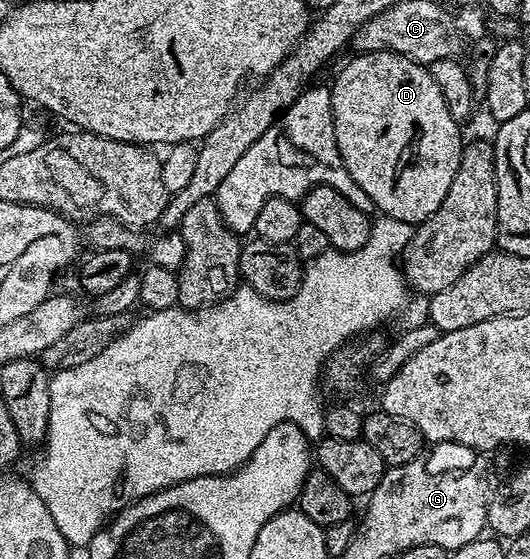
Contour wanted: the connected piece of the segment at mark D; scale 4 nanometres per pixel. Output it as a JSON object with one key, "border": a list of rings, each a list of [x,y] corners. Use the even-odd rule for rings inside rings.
{"border":[[[368,51],[354,56],[339,71],[335,83],[330,84],[331,100],[333,101],[333,125],[335,126],[335,136],[337,137],[337,149],[343,158],[345,169],[349,169],[349,177],[357,181],[365,193],[369,193],[369,201],[373,201],[375,211],[380,216],[397,221],[405,221],[412,225],[424,223],[429,216],[437,213],[441,201],[445,201],[445,193],[449,193],[449,185],[453,185],[453,176],[457,173],[457,165],[461,161],[465,136],[461,132],[461,124],[453,121],[453,116],[449,113],[449,108],[445,105],[445,97],[441,97],[441,88],[437,86],[437,81],[433,81],[430,70],[424,64],[413,61],[404,55],[398,55],[392,51]]]}

